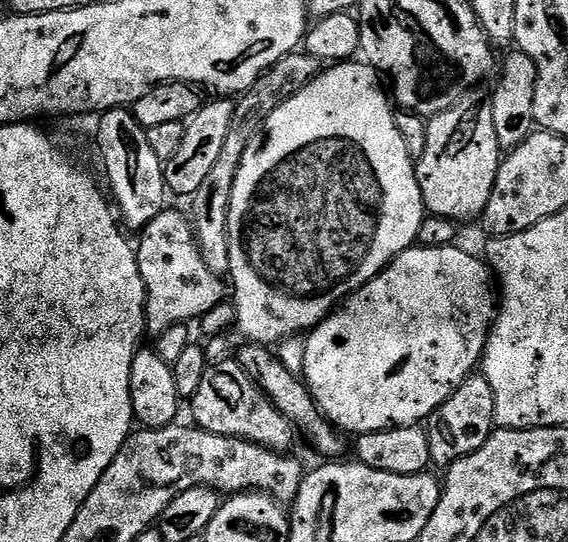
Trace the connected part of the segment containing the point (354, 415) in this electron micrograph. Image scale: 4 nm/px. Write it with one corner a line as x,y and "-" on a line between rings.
415,246
407,248
393,260
379,276
373,276
363,288
346,297
344,303
335,308
325,320
321,320
315,328
310,329
306,336
304,350
304,370
302,376
310,395
318,404
322,415
343,433
361,434
364,432
379,432
385,428
408,428
429,421
430,415
440,407
451,394
479,367
482,352
486,348
486,339
494,327
496,315
496,288
492,283
492,272
485,259
465,252
459,246
449,248
424,248

